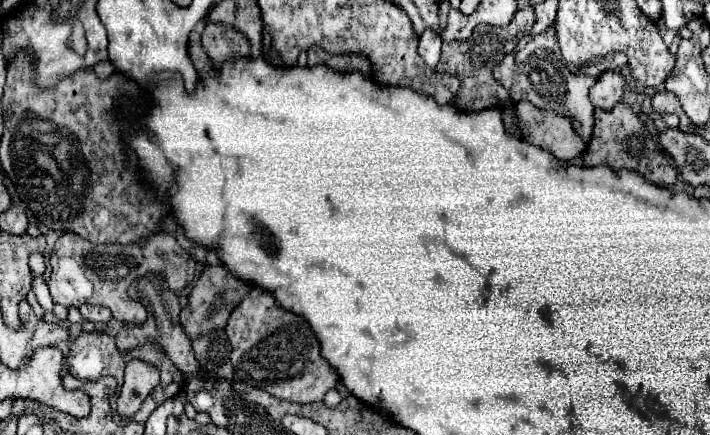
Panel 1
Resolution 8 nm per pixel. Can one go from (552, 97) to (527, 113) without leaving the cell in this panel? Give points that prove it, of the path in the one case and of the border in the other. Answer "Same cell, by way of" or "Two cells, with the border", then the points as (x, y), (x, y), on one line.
Two cells, with the border (515, 104), (526, 100), (538, 107), (538, 109), (554, 110), (560, 115), (569, 117), (577, 136), (580, 136), (587, 144)

